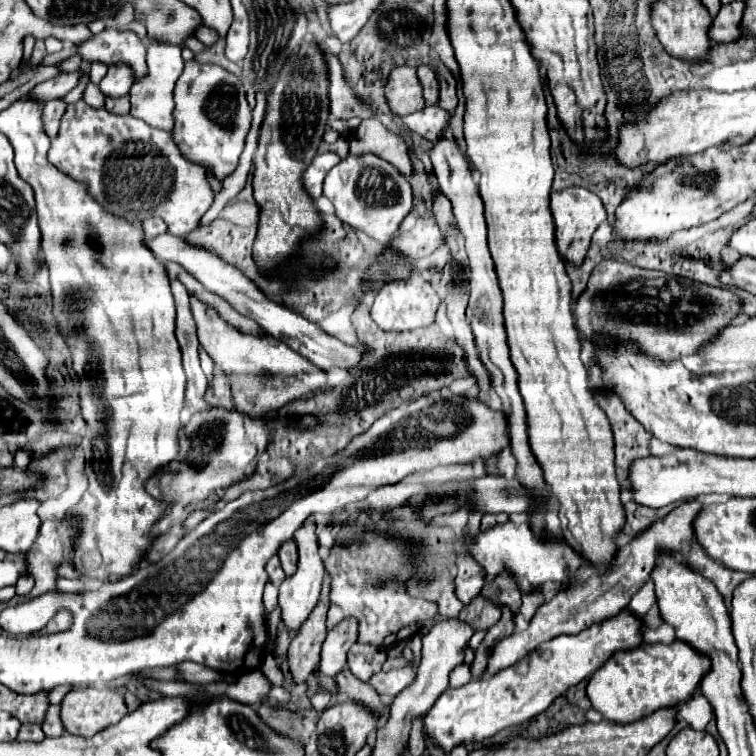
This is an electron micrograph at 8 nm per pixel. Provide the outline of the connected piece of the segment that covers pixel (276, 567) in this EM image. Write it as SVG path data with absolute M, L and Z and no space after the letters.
M272 556L272 558L268 560L266 572L268 572L270 582L272 582L274 586L280 586L280 584L284 582L284 578L286 578L286 574L284 574L284 570L282 570L282 566L280 566L280 560L278 560L276 556Z

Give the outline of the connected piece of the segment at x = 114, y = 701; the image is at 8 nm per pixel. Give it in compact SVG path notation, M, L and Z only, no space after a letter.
M82 688L62 700L62 722L70 734L94 736L128 714L124 694L116 690Z

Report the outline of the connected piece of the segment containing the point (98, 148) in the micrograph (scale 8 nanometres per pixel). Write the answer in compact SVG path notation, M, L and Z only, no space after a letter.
M78 100L66 108L60 132L52 140L48 160L60 172L86 184L88 194L96 198L96 202L100 202L102 208L110 214L130 220L132 224L140 224L146 218L160 216L168 224L168 232L174 236L188 236L214 202L214 190L208 184L204 168L182 158L178 146L174 146L170 138L170 132L152 128L130 114L120 116L108 112L106 108L92 108L84 100Z

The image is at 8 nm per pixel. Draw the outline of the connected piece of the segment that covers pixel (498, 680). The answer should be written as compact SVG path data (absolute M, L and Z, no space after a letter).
M624 608L620 614L582 630L580 634L556 636L542 643L519 663L500 670L498 674L484 674L462 688L446 688L422 718L422 734L444 754L450 754L458 744L482 742L508 726L518 726L544 712L568 688L588 678L616 650L632 650L640 646L644 642L642 628L642 618L636 618L636 614Z

